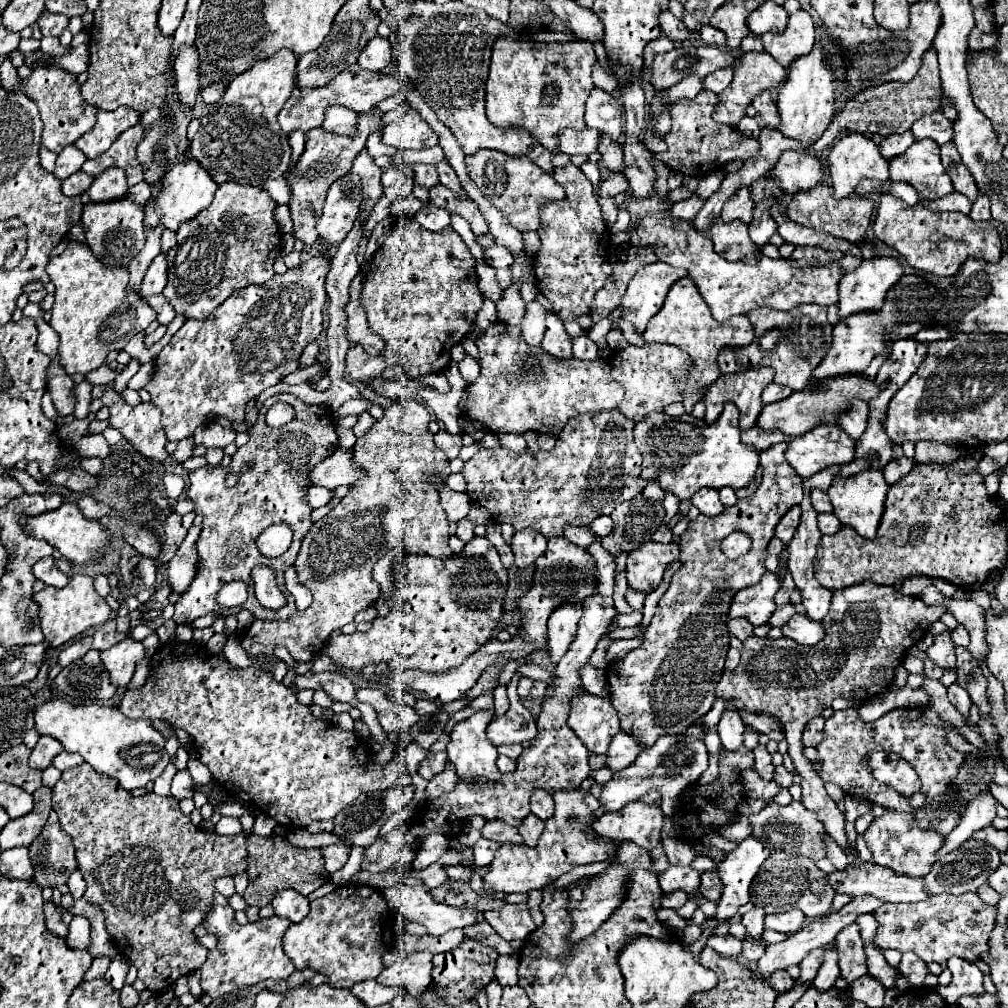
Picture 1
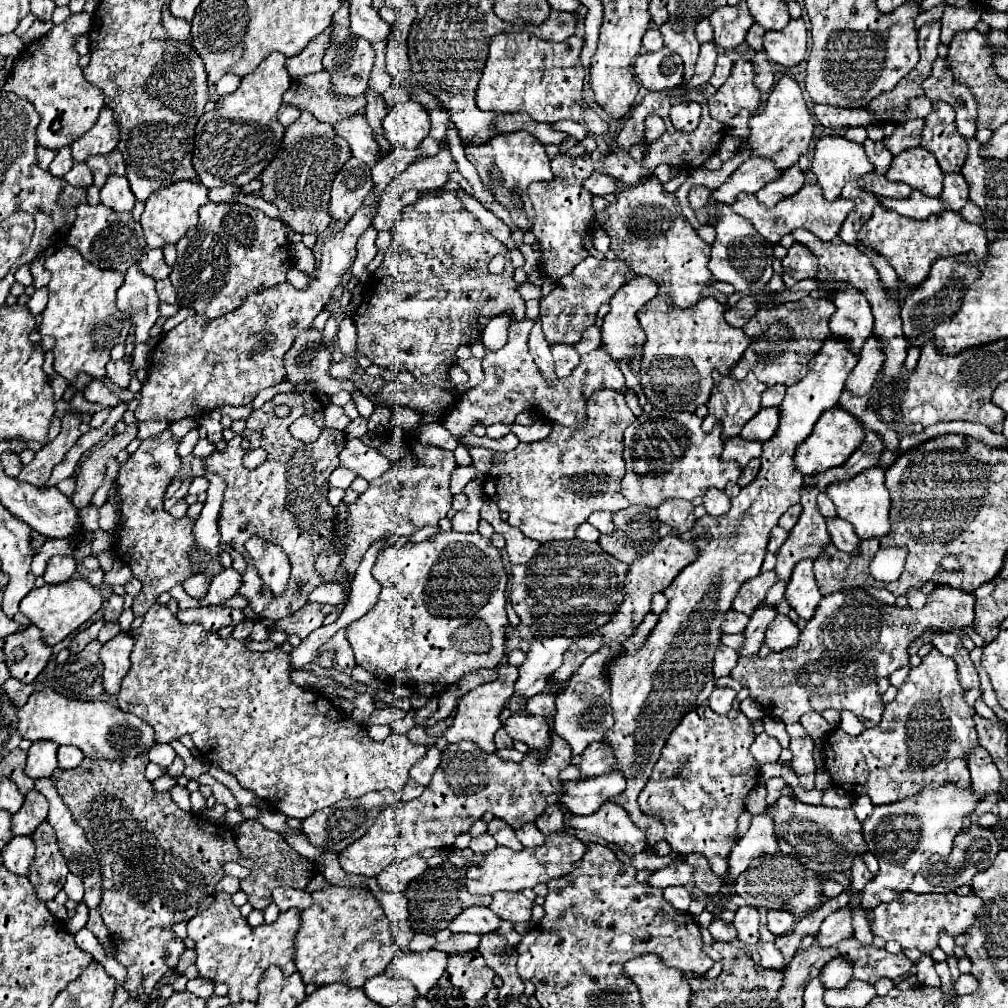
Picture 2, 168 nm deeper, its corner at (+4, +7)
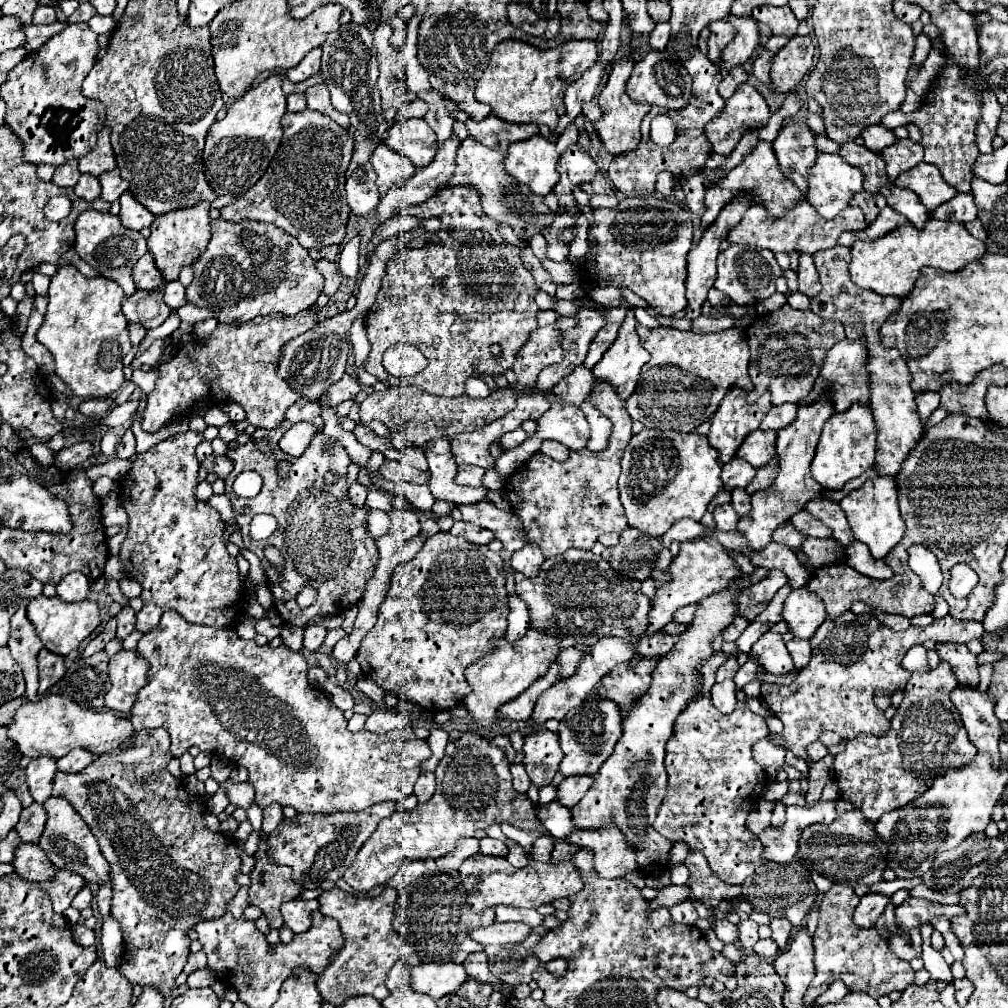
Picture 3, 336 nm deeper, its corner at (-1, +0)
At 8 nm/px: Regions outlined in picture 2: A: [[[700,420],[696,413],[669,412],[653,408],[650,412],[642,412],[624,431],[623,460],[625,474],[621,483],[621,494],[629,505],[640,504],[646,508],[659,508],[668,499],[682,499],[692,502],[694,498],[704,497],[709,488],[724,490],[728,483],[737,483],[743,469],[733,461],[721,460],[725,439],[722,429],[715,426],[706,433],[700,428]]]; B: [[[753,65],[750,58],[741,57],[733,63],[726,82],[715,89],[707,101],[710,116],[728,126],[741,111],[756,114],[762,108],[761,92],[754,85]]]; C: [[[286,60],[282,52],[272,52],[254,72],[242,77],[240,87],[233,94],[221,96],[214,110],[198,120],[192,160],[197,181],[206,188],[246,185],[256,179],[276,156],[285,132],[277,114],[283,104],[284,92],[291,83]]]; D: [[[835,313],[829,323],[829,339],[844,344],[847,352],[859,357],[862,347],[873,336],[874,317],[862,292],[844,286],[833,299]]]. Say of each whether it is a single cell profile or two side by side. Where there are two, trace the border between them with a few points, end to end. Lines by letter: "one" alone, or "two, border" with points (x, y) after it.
A: one
B: one
C: one
D: one

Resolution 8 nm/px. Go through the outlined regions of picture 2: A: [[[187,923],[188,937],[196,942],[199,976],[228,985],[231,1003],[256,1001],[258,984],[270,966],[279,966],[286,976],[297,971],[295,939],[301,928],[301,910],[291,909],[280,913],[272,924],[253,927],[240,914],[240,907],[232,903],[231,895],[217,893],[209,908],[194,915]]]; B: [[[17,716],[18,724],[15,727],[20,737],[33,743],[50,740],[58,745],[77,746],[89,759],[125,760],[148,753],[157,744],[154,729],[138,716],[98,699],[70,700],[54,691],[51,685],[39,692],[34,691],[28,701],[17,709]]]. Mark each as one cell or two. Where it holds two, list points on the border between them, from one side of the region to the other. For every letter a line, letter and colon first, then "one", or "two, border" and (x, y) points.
A: one
B: one

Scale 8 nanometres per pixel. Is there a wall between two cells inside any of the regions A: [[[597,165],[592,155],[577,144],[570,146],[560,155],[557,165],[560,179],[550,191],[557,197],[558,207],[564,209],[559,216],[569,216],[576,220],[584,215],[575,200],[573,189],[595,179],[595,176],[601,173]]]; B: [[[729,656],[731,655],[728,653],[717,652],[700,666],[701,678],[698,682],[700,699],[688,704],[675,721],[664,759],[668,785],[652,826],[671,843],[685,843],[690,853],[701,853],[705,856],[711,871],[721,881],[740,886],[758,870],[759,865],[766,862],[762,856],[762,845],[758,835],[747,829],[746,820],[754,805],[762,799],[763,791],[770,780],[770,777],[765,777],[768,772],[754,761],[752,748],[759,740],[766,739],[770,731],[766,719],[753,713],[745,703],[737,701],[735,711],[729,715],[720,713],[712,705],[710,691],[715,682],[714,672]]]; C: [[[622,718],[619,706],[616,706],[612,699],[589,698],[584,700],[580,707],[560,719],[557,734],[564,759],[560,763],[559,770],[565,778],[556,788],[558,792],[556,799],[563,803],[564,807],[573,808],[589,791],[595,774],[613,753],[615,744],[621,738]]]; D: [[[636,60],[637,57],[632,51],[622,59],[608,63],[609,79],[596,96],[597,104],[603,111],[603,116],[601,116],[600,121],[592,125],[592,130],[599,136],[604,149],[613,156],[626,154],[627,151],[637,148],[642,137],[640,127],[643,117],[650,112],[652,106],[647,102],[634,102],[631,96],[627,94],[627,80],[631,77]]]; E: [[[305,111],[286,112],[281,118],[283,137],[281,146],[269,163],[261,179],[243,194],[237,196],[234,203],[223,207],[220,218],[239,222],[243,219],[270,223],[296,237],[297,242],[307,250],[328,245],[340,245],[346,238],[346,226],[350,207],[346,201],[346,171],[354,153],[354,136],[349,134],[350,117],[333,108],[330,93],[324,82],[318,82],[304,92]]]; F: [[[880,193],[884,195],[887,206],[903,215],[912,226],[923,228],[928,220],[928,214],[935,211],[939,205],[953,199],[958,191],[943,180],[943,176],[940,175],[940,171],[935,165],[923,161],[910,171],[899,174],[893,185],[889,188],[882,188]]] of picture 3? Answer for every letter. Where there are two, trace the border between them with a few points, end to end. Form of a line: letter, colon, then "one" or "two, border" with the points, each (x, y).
A: one
B: one
C: two, border (593, 776), (574, 774), (565, 777)
D: one
E: two, border (306, 109), (309, 108), (326, 114), (346, 129)
F: two, border (893, 185), (912, 190), (929, 212)

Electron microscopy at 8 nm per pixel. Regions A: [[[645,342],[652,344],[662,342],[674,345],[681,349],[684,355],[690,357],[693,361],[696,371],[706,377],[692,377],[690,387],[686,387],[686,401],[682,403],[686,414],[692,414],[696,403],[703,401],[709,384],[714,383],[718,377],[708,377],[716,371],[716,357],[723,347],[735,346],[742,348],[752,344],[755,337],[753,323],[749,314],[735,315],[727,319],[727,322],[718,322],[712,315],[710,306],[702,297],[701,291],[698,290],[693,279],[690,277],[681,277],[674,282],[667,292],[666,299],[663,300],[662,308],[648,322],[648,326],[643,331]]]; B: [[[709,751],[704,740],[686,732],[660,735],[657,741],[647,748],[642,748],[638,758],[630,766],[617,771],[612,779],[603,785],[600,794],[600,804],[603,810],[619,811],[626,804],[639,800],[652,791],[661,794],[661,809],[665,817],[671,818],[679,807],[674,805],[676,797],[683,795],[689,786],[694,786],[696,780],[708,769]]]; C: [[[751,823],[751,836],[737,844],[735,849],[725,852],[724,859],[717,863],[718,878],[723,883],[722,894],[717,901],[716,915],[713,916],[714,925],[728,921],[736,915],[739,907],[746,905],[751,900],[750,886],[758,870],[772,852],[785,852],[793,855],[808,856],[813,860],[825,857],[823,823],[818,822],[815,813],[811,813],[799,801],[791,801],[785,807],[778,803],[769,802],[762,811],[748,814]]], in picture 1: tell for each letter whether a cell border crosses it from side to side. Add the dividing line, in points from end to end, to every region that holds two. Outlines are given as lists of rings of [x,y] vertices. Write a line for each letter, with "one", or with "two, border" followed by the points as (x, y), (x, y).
A: one
B: one
C: two, border (750, 836), (757, 838), (773, 851)

